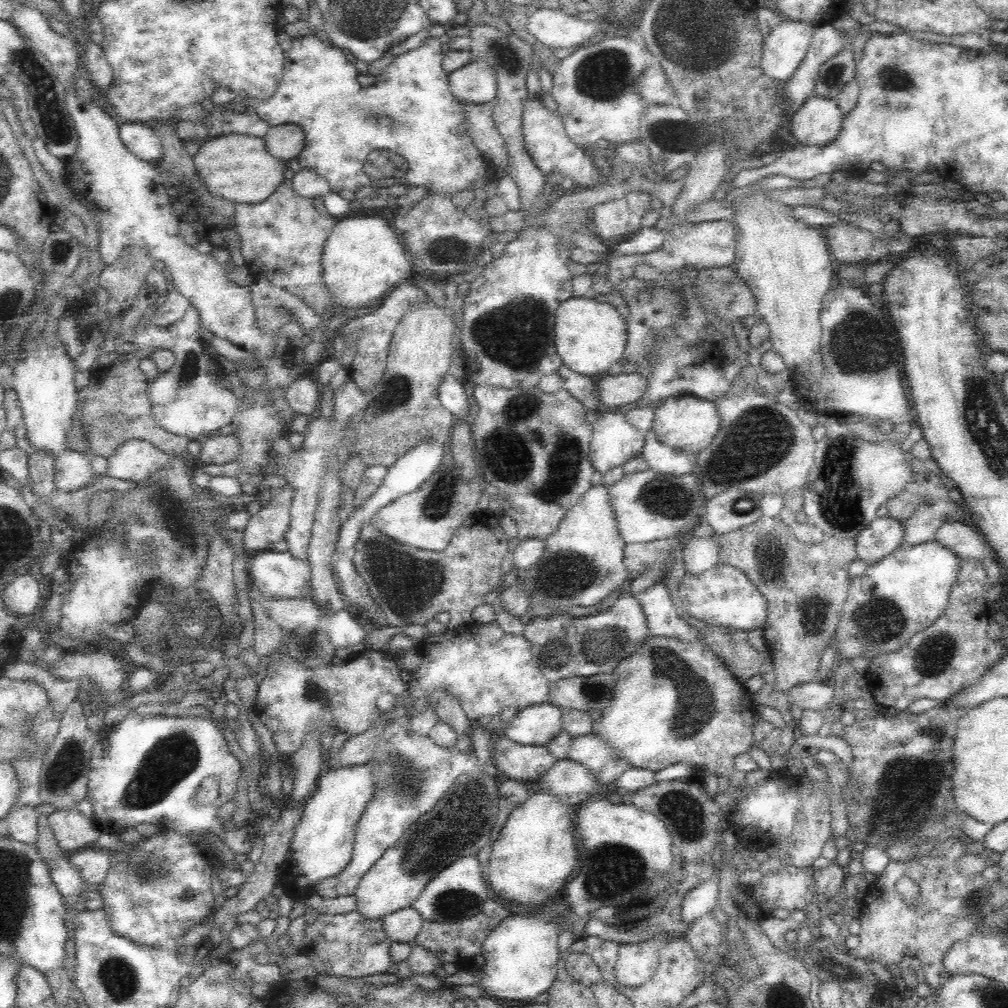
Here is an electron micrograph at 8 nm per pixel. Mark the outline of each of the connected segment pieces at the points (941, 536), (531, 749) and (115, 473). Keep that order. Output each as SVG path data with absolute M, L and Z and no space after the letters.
M962 520L942 524L934 536L934 541L947 547L960 559L982 560L985 556L992 555L978 528Z
M495 733L491 741L491 762L512 780L534 784L556 761L545 746L521 745Z
M128 440L112 451L108 464L108 477L138 483L166 469L170 458L163 450L144 440Z

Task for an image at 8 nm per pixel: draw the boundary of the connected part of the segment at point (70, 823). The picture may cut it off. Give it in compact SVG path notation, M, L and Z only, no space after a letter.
M76 809L55 810L47 816L47 821L59 842L58 846L66 854L96 842L101 834L94 818L86 817Z

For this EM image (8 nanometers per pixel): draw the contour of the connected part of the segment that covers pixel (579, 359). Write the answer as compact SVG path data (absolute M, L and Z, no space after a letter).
M593 294L582 298L569 298L561 302L556 310L554 329L554 342L556 352L560 355L561 361L570 370L578 374L598 374L607 372L615 363L623 360L623 354L627 344L627 320L612 304L597 302Z

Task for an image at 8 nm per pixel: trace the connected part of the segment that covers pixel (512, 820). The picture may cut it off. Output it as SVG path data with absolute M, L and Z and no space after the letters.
M535 786L530 789L527 800L512 810L500 832L498 840L494 842L489 859L488 886L492 894L524 906L538 906L552 898L560 888L566 886L566 878L572 874L574 864L578 860L578 840L574 842L575 821L573 809L562 804L553 794L544 794Z

